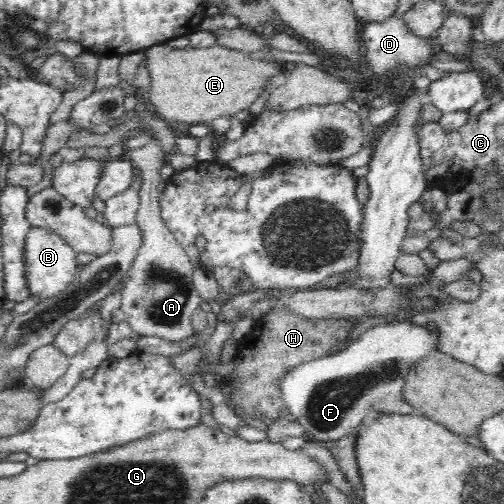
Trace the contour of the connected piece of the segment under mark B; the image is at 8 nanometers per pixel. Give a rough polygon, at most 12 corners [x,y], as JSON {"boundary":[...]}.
{"boundary":[[31,226],[26,279],[32,297],[57,295],[83,260],[58,234]]}

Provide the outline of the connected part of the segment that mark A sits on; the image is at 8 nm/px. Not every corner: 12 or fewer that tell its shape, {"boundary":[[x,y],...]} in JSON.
{"boundary":[[162,141],[126,151],[140,172],[144,242],[121,290],[134,333],[181,342],[203,297],[160,210]]}

